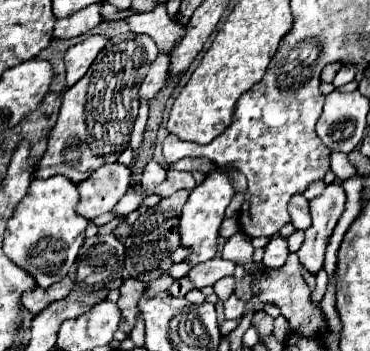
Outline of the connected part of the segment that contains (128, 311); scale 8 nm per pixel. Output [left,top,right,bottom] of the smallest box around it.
[119,278,145,334]

